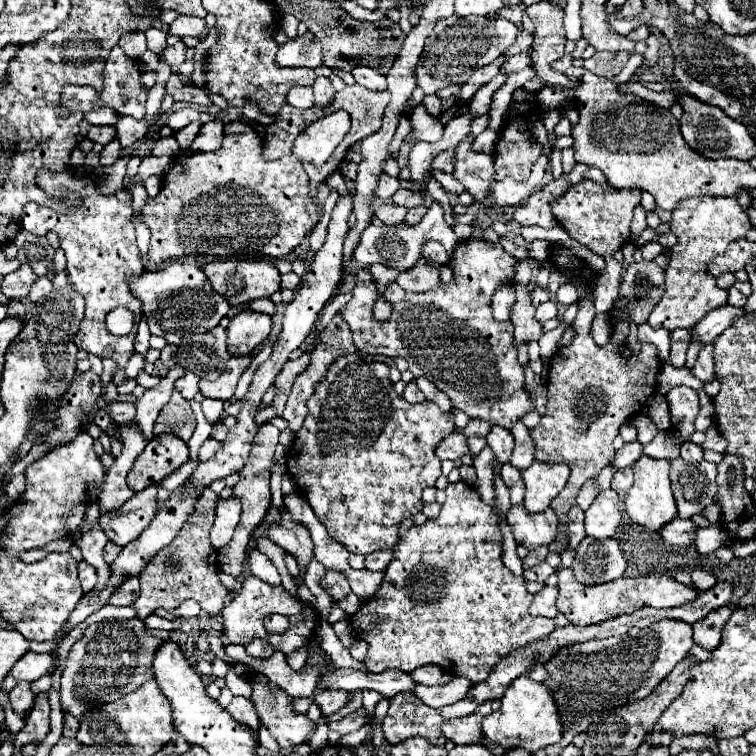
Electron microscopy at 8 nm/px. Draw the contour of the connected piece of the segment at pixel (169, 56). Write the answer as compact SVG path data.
M180 41L172 47L166 47L162 53L158 53L160 59L164 59L168 65L180 65L186 59L186 45Z

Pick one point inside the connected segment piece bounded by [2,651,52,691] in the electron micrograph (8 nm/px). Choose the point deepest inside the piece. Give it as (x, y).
(32, 666)

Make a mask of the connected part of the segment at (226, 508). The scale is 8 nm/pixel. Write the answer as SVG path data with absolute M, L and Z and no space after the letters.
M236 497L220 501L216 509L214 525L210 529L210 539L212 539L212 545L216 545L216 549L222 549L232 539L232 533L240 521L240 513L242 513L240 501Z

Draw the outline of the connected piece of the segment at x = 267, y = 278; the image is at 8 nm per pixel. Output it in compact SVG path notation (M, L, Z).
M226 259L226 261L212 261L202 267L206 277L210 279L212 287L230 303L242 305L258 297L270 297L272 293L280 291L280 273L270 261L246 261L246 259Z

